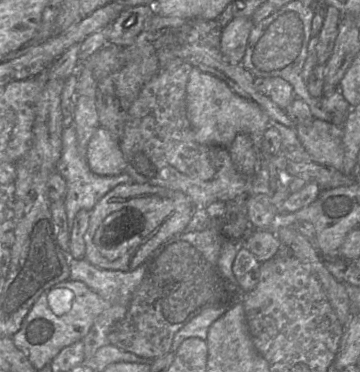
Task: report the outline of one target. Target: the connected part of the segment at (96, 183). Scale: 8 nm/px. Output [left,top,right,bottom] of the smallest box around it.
[56,125,135,235]

